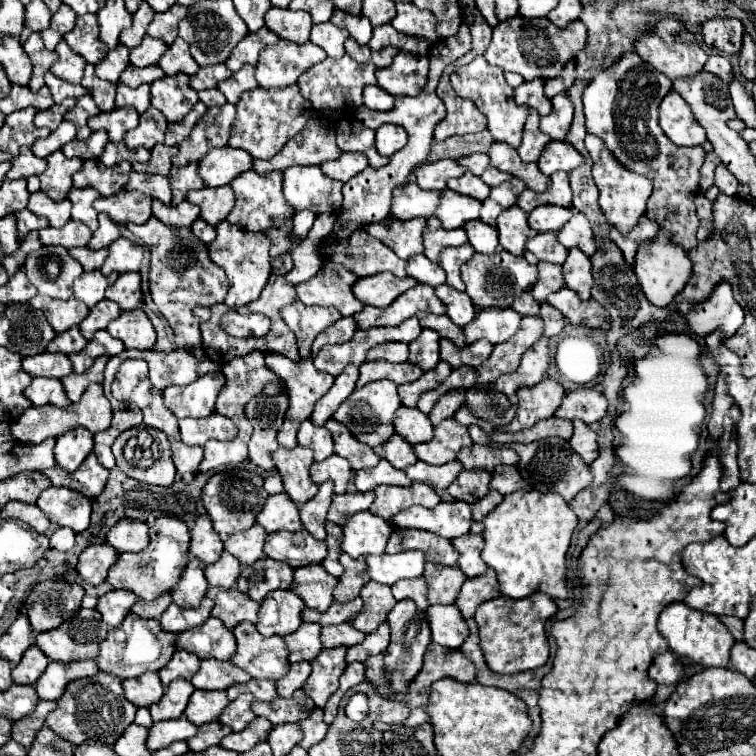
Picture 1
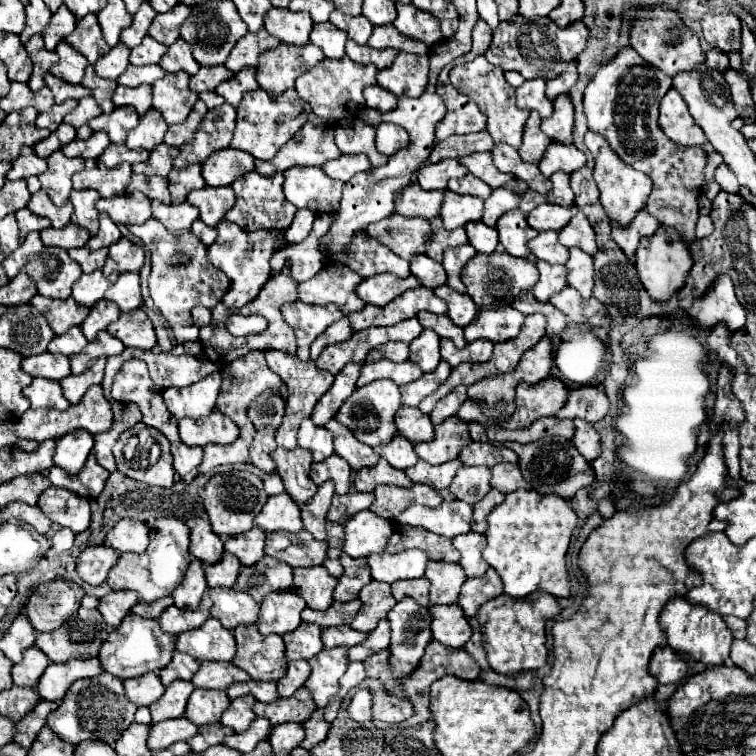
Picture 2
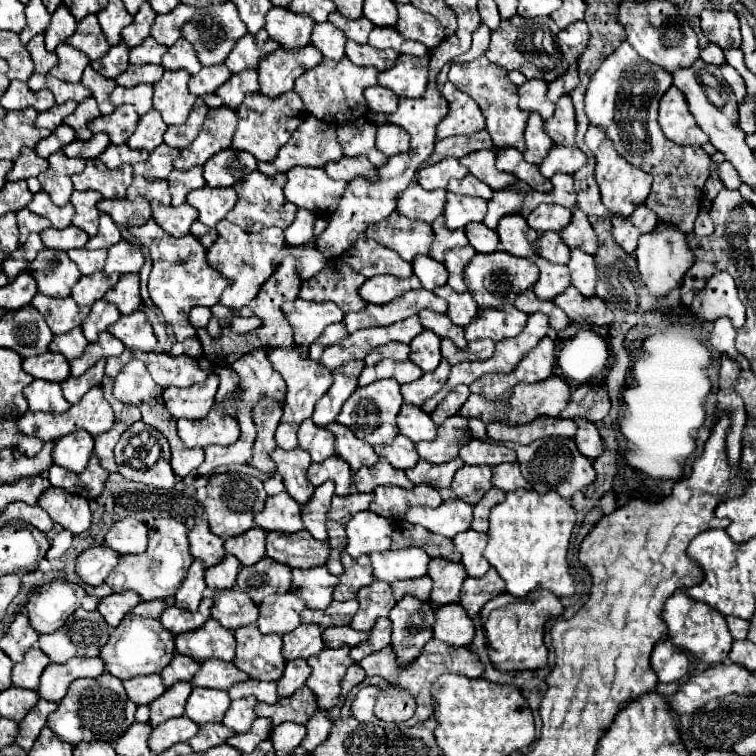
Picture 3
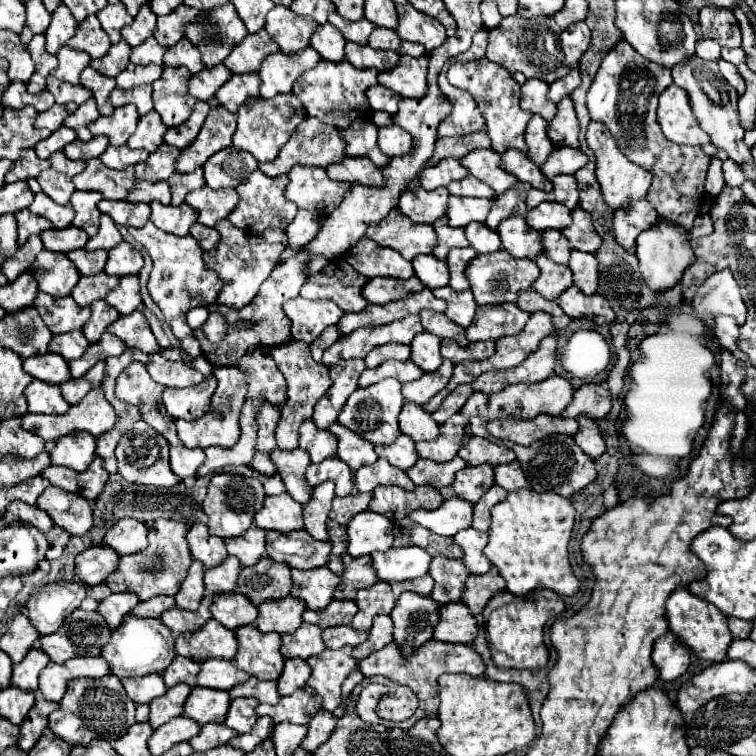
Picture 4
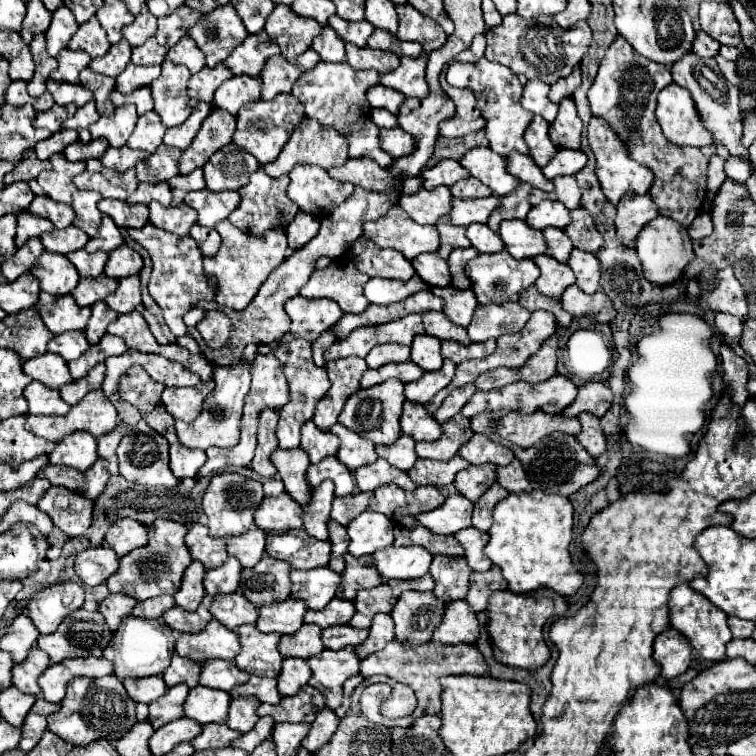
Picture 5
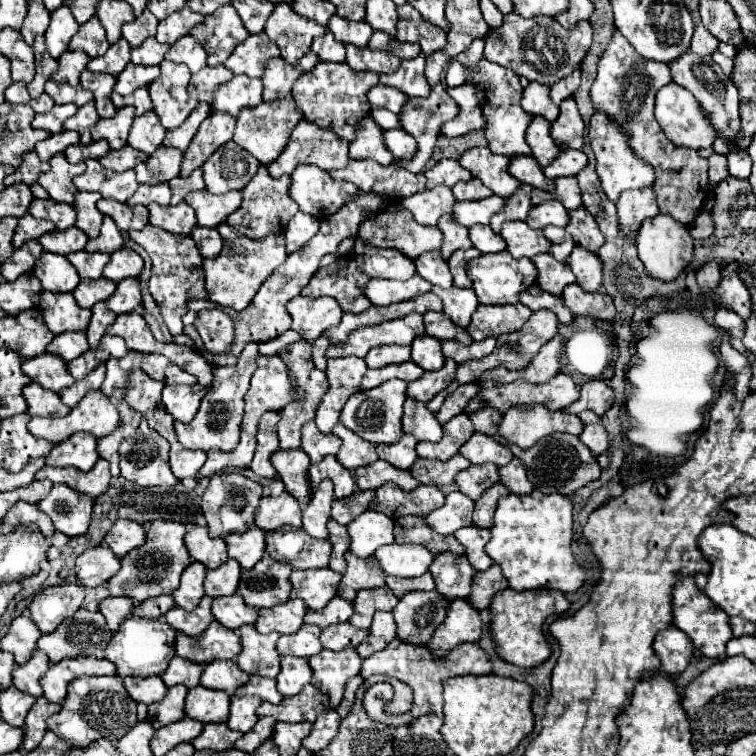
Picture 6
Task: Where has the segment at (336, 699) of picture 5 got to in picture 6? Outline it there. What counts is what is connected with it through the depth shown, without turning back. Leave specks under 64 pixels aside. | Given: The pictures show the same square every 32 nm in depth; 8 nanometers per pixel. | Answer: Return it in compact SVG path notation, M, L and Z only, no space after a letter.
M344 648L340 652L322 650L320 654L308 658L314 672L310 684L328 694L332 708L338 708L344 694L344 684L360 672L362 658L354 648Z

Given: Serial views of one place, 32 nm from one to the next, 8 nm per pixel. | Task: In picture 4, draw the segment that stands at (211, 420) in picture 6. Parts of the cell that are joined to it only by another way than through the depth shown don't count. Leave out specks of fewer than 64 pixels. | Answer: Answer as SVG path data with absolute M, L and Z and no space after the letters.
M216 366L212 374L218 378L218 388L216 388L216 394L212 396L208 414L204 414L202 418L194 422L176 420L178 438L182 440L182 444L186 444L186 448L208 448L208 446L228 448L228 446L234 446L240 436L238 416L240 416L240 406L246 396L246 384L242 380L244 376L240 376L240 372L234 366Z

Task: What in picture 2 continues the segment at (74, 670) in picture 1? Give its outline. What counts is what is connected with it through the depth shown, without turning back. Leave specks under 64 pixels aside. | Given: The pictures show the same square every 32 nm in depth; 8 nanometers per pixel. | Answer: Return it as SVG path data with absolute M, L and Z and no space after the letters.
M74 658L74 660L68 660L64 664L52 662L44 670L44 674L40 676L36 690L38 690L38 696L42 700L58 702L60 698L64 698L68 686L74 680L92 678L92 676L98 676L100 672L102 672L102 668L100 668L98 658L86 658L86 660Z

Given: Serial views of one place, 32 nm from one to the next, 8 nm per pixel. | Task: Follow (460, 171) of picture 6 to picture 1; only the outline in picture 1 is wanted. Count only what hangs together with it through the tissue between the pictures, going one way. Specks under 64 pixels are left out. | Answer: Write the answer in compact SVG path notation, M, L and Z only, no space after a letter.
M436 160L416 168L416 184L426 190L444 190L448 178L458 178L464 172L456 160Z

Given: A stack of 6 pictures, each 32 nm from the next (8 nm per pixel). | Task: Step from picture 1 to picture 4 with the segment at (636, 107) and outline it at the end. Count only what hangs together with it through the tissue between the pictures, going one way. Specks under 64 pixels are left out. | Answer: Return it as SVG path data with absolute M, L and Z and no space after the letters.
M622 40L602 60L602 66L588 88L586 108L594 122L602 122L610 130L628 160L652 172L654 182L648 192L648 202L658 216L684 230L692 230L692 222L704 200L710 156L706 156L700 146L678 146L664 138L656 120L656 98L670 84L672 76L668 68L644 60L626 40Z

